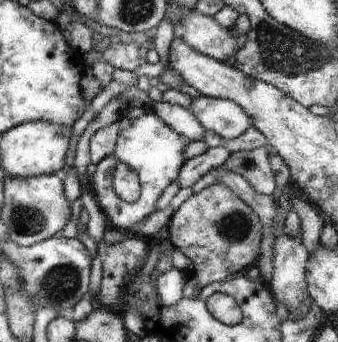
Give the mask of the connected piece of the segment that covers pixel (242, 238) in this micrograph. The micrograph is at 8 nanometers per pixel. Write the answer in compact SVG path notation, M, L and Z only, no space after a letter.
M223 183L193 193L172 214L164 234L177 251L194 262L199 293L212 282L229 280L229 274L255 264L261 244L261 222L258 214Z

